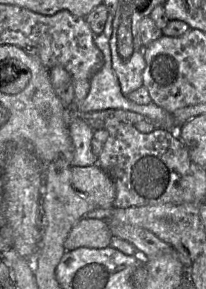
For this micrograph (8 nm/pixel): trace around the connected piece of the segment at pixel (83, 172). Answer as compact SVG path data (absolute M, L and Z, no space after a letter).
M98 165L71 168L72 186L96 209L111 209L115 201L116 188L110 176Z

